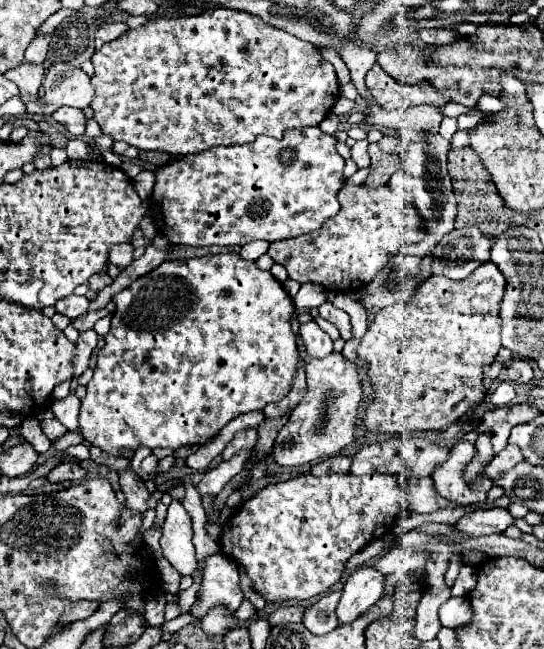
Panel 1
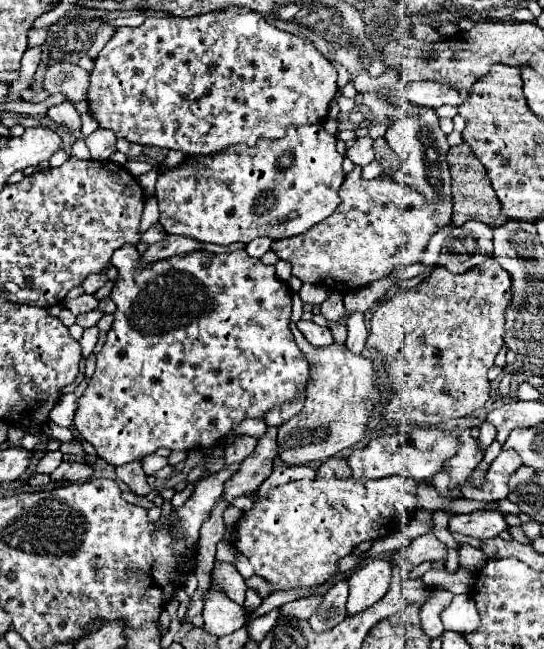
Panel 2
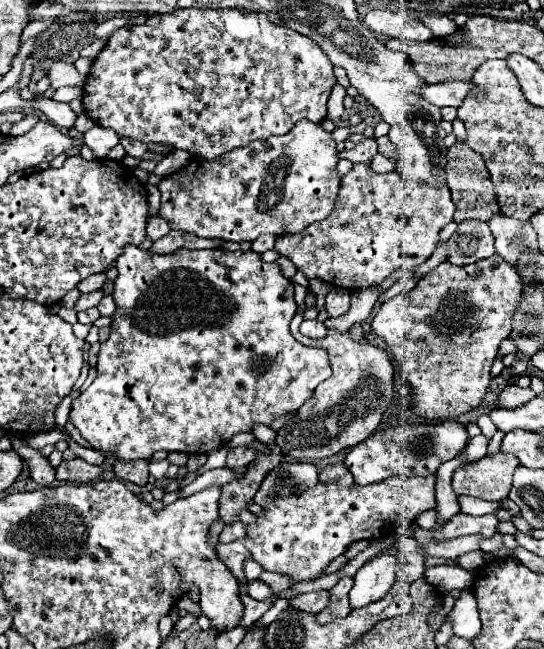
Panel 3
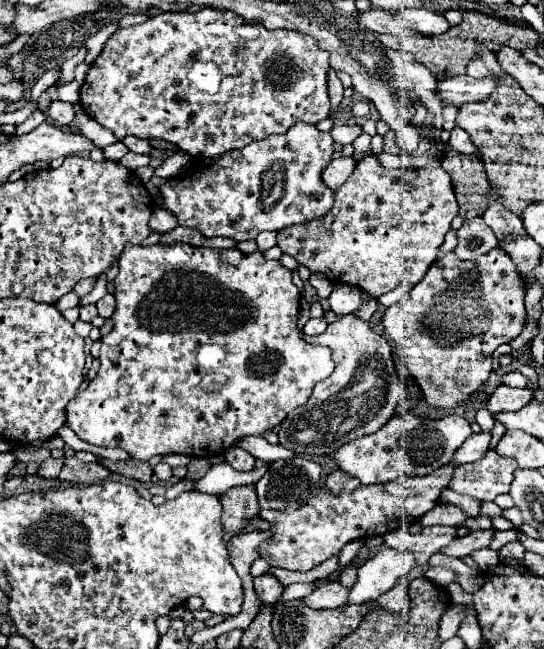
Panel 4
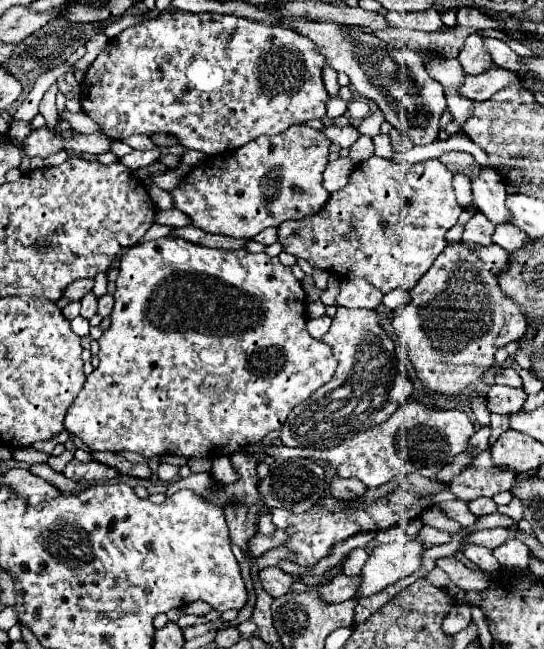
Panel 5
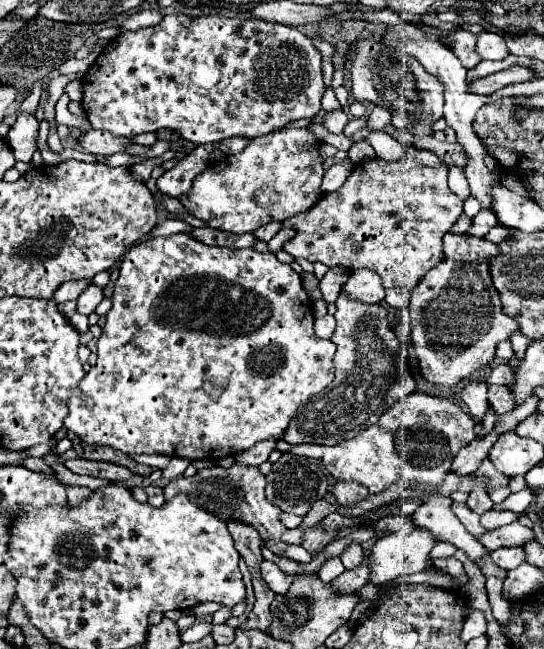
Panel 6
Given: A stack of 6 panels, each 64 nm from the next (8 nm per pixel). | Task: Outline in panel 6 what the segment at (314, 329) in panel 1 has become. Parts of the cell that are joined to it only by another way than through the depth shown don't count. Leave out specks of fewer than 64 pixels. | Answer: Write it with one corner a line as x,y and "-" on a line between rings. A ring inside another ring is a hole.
326,314
314,322
314,330
320,338
332,338
332,332
336,330
336,318
332,314

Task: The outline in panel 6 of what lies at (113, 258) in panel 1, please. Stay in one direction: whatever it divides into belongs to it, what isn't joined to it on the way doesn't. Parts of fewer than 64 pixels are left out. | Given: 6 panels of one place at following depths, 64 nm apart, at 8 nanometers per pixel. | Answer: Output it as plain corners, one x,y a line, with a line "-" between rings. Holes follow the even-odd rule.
184,232
162,238
148,238
132,246
122,258
120,276
114,282
112,308
106,314
106,326
98,340
98,362
80,380
78,394
68,402
70,412
64,420
64,426
76,432
84,444
112,446
116,450
122,450
124,454
168,454
182,456
188,460
218,460
234,456
252,448
256,442
270,438
280,440
284,436
296,410
334,380
334,354
336,346
330,340
318,338
314,332
312,300
302,286
300,274
296,274
290,264
278,262
278,258
272,252
262,254
254,248
230,250
220,246
208,246

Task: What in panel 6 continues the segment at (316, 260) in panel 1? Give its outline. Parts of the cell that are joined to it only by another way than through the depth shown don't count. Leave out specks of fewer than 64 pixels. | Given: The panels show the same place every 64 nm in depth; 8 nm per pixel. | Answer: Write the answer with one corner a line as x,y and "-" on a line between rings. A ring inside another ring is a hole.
372,158
354,166
346,182
336,192
324,194
310,212
300,212
300,216
284,220
284,226
296,232
292,240
284,242
284,250
294,258
306,258
326,266
338,264
350,270
372,268
382,276
386,288
400,286
412,290
436,264
440,264
440,260
444,260
442,236
454,226
456,218
462,214
462,206
464,202
448,186
448,172
444,166
428,168
408,160
388,162

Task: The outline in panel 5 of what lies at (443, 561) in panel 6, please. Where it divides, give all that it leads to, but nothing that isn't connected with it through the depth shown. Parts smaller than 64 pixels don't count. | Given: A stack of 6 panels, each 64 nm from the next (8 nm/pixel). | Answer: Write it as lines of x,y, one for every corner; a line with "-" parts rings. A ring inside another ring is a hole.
440,558
436,560
436,566
442,568
450,576
450,580
462,590
484,590
488,586
486,578
468,570
458,558

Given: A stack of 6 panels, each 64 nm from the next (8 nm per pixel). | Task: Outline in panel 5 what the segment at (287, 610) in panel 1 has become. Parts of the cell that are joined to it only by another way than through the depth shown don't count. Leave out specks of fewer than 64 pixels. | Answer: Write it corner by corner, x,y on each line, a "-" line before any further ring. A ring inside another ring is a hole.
338,574
336,578
332,578
332,582
328,582
326,586
322,586
322,598
330,604
334,602
344,602
348,598
354,598
360,586
360,576
344,576

